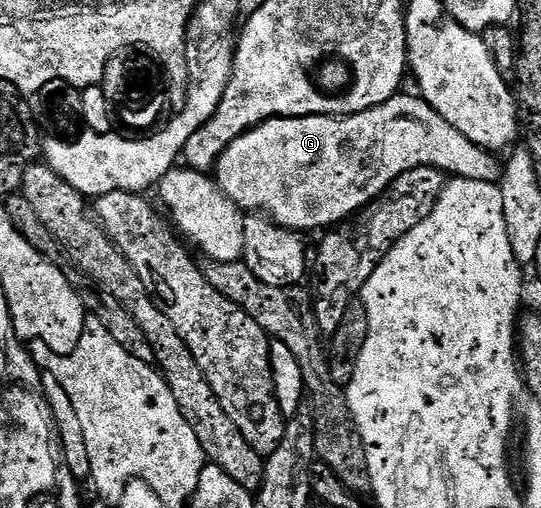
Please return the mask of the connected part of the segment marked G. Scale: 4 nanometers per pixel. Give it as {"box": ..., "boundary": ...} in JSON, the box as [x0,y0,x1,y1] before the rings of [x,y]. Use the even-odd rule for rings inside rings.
{"box":[214,95,502,231],"boundary":[[[419,95],[404,96],[391,97],[389,101],[376,105],[373,109],[367,109],[361,113],[350,113],[347,117],[272,117],[269,121],[264,121],[260,125],[253,125],[240,137],[235,137],[218,158],[214,166],[214,181],[241,211],[263,211],[284,229],[295,229],[297,231],[322,229],[321,231],[324,231],[329,227],[339,226],[341,223],[347,222],[353,215],[359,214],[365,207],[371,206],[377,198],[389,192],[392,181],[398,179],[403,172],[410,171],[411,168],[428,165],[430,168],[441,169],[444,174],[451,175],[453,178],[461,177],[462,179],[493,183],[501,180],[502,161],[496,158],[499,156],[493,155],[489,150],[480,145],[475,145],[470,139],[466,139],[466,135],[462,135],[462,131],[458,131],[458,127],[450,127],[450,123],[446,123],[446,119],[442,119],[442,115],[438,115],[438,111],[434,111],[434,107],[425,103],[423,97]]]}

